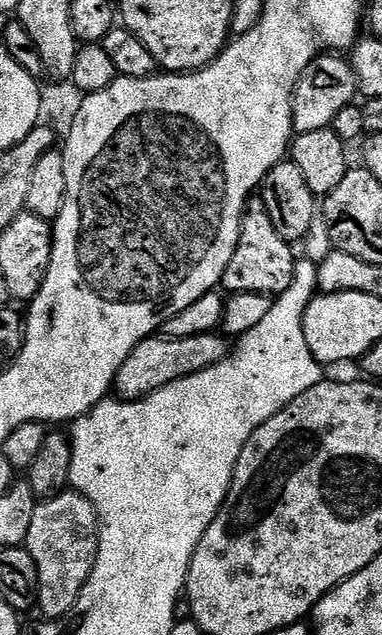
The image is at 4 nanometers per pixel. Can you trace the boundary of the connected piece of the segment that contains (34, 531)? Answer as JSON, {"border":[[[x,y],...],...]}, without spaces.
{"border":[[[73,491],[39,500],[36,511],[32,511],[32,523],[24,548],[32,555],[32,563],[36,563],[37,612],[42,612],[46,619],[65,617],[73,611],[96,563],[98,513],[94,504]]]}

